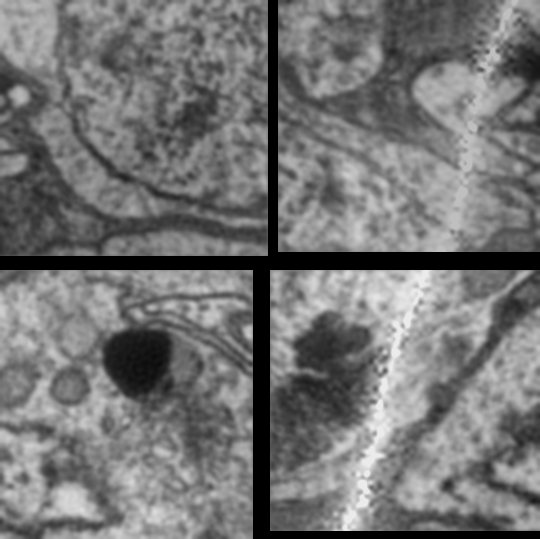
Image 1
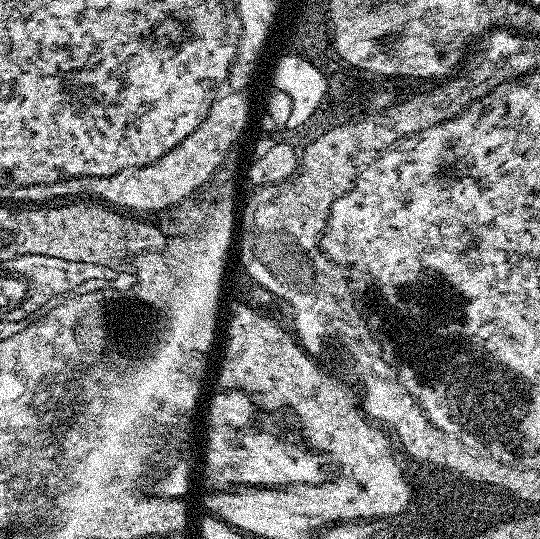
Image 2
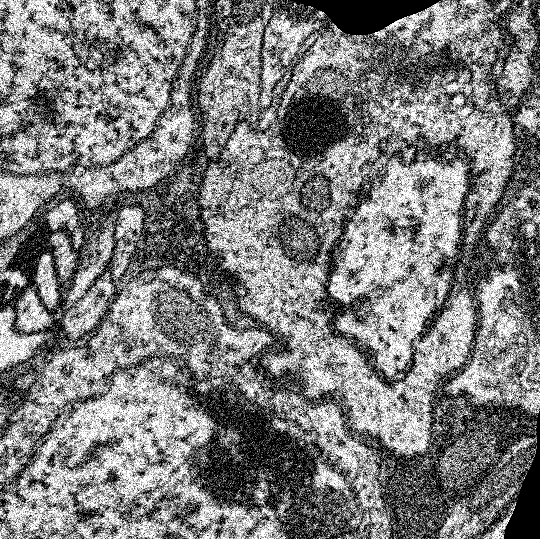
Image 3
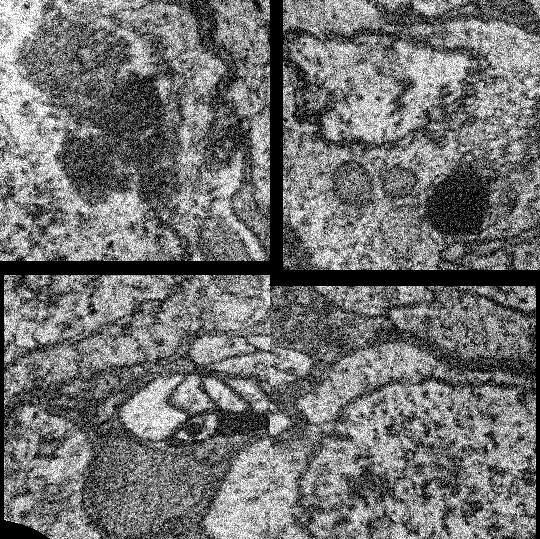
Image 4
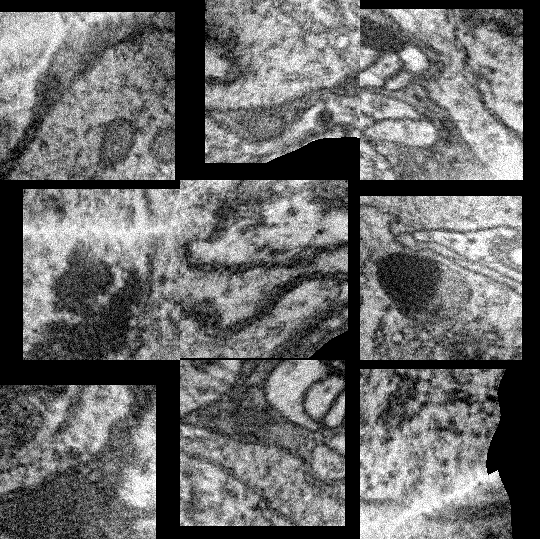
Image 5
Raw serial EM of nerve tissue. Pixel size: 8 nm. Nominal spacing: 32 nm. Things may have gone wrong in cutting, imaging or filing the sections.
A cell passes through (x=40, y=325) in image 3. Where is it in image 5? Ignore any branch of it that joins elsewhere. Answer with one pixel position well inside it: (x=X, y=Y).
(x=318, y=397)

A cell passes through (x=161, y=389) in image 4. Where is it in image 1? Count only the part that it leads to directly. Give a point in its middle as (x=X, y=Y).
(x=436, y=89)

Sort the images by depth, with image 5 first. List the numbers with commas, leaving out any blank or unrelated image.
5, 1, 2, 4, 3

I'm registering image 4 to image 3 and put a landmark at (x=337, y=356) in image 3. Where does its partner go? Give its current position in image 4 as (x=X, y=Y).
(x=265, y=89)

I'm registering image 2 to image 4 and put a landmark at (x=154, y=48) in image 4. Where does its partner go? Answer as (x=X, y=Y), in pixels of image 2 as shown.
(x=427, y=412)

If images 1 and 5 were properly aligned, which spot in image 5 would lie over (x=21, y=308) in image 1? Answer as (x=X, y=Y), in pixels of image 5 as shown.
(x=129, y=67)

